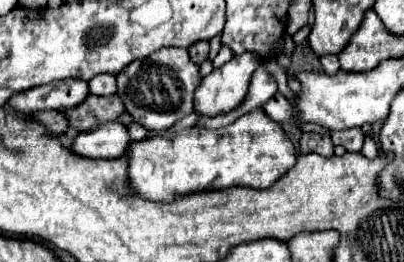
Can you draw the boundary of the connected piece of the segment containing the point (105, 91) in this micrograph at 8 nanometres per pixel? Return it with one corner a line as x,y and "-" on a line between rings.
96,75
88,81
90,93
94,95
114,95
116,93
116,77
114,75

